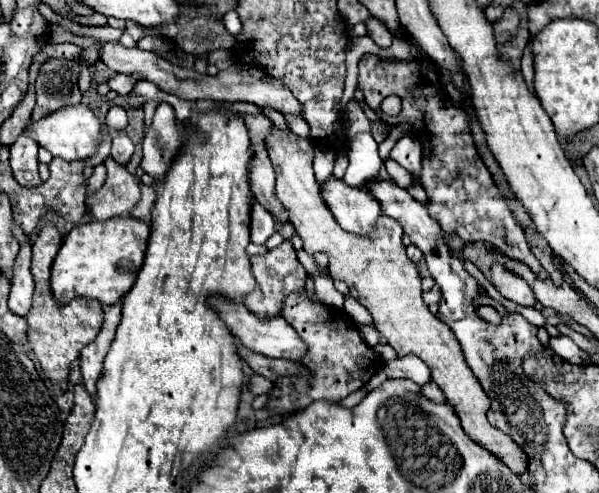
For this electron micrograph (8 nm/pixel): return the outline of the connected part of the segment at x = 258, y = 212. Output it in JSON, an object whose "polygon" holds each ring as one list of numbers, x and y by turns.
{"polygon":[[253,200,253,220,249,224,251,230,251,242,253,244,265,244,265,240,275,232,275,220,273,216]]}

